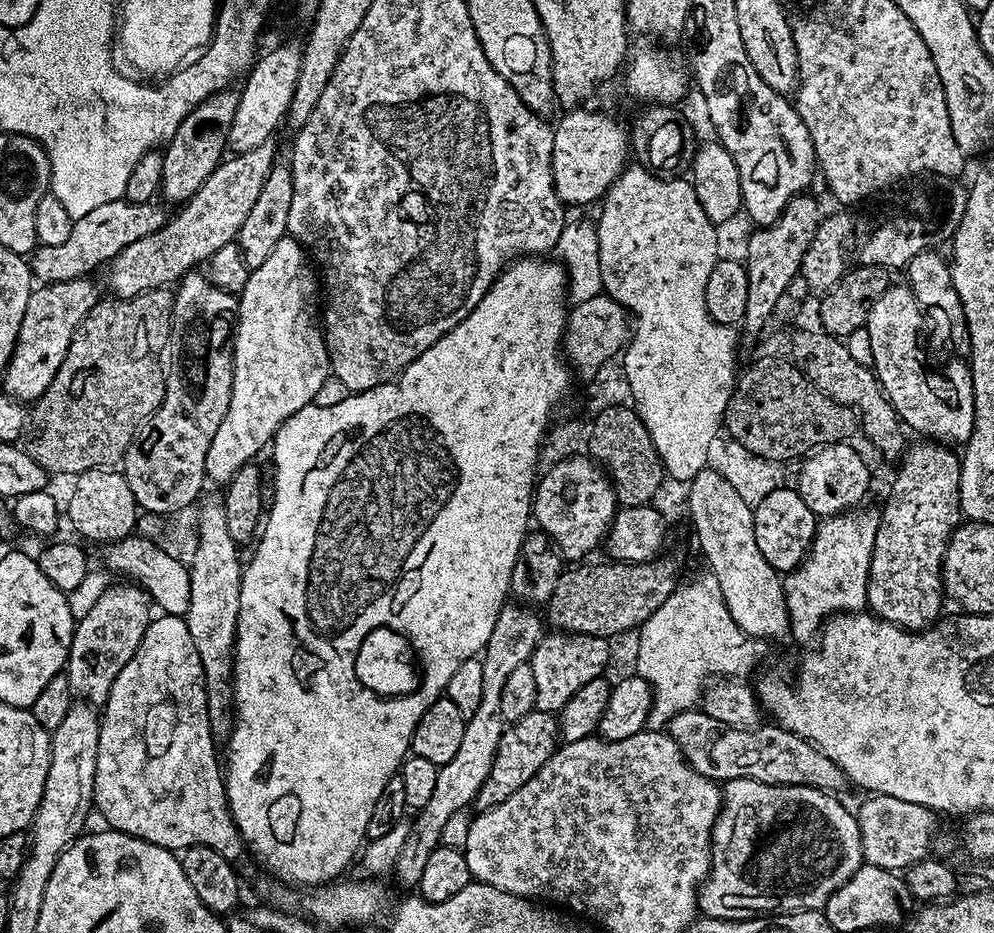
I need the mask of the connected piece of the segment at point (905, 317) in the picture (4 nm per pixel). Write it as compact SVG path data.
M893 283L874 302L874 306L868 315L867 329L870 334L870 354L872 355L871 369L875 372L880 385L884 387L884 393L899 414L901 421L909 429L921 432L921 437L937 444L949 446L967 445L972 427L974 426L974 390L972 389L972 369L967 363L956 360L948 368L948 376L940 372L931 372L924 365L924 352L920 349L920 327L926 324L926 316L922 311L919 301L908 286L903 283Z

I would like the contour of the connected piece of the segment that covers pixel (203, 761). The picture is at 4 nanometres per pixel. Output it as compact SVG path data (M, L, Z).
M165 614L157 615L149 623L146 634L142 634L142 642L138 650L134 650L134 658L122 666L122 674L114 678L114 686L110 690L108 700L102 705L100 716L100 737L98 738L98 766L94 778L94 801L95 811L104 815L104 820L109 829L117 832L125 832L131 836L142 838L154 846L183 850L190 846L210 846L222 854L222 858L236 862L240 855L245 855L246 845L240 837L240 831L236 829L236 823L232 821L232 815L228 810L228 800L224 796L224 778L222 775L222 764L216 761L217 741L212 735L210 718L208 717L208 695L204 685L204 671L202 662L198 658L198 650L194 650L194 638L190 638L187 619L179 616Z

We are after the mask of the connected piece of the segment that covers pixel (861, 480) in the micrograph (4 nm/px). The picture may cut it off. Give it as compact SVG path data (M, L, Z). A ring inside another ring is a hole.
M848 442L825 444L803 457L798 491L802 502L806 502L818 518L839 516L863 505L860 503L872 484L872 472L867 462L850 445Z

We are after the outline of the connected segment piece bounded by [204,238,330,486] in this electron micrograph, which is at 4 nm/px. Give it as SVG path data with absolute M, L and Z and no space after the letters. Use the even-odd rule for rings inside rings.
M285 238L270 250L270 258L262 266L251 269L248 281L238 293L236 323L232 338L232 393L226 418L206 450L204 467L209 481L217 480L220 486L227 485L230 477L242 466L253 463L260 452L271 445L277 430L298 410L312 403L314 394L330 375L328 347L324 345L323 331L318 327L318 312L312 307L318 304L318 276L310 263L310 257L296 240Z

